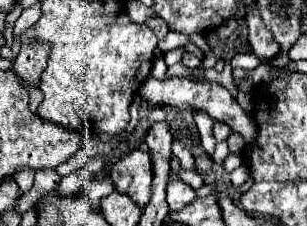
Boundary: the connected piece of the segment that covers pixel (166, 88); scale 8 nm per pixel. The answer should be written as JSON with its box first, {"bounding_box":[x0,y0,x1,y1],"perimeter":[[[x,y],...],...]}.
{"bounding_box":[140,75,258,145],"perimeter":[[[148,75],[144,85],[140,87],[140,95],[154,105],[174,105],[174,107],[180,107],[180,109],[202,109],[210,117],[230,125],[232,131],[238,131],[248,145],[254,143],[254,135],[258,133],[258,125],[254,123],[254,117],[250,117],[250,113],[242,111],[240,105],[232,99],[230,91],[226,87],[218,85],[218,83],[194,81],[194,79],[188,79],[188,77],[170,77],[170,79],[164,79],[164,81],[158,81],[152,75]]]}

